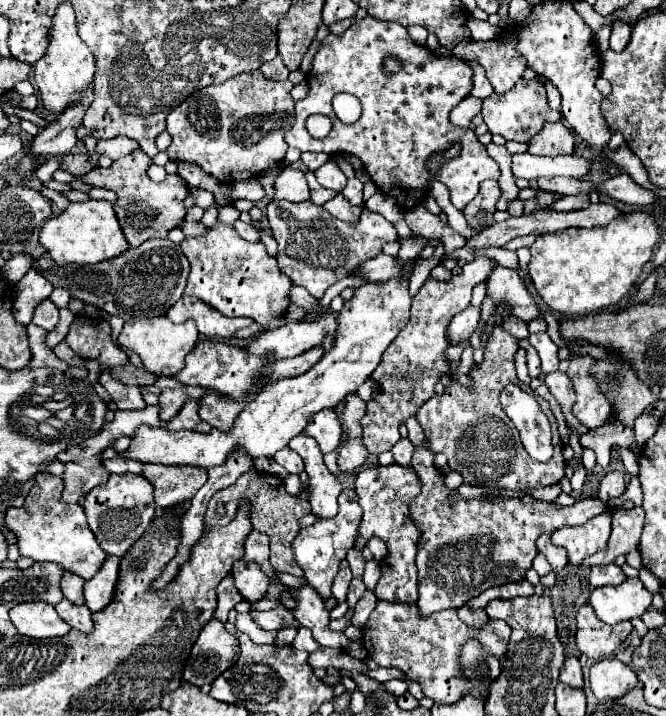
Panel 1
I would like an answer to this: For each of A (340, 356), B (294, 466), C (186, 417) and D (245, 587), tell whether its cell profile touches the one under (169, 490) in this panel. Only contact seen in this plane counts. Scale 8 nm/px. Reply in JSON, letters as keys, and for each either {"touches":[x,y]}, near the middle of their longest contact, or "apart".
{"A":{"touches":[178,464]},"B":"apart","C":"apart","D":"apart"}

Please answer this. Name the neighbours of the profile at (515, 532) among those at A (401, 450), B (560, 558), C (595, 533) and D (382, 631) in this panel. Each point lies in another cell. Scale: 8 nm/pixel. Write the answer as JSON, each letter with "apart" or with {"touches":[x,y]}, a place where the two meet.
{"A":{"touches":[415,446]},"B":{"touches":[537,539]},"C":{"touches":[581,523]},"D":{"touches":[434,612]}}

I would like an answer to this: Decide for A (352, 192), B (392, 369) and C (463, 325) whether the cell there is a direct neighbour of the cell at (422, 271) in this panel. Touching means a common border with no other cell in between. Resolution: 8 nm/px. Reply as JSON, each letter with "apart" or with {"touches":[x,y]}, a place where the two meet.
{"A":"apart","B":{"touches":[421,287]},"C":"apart"}

